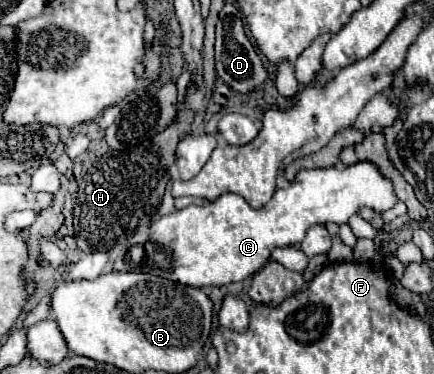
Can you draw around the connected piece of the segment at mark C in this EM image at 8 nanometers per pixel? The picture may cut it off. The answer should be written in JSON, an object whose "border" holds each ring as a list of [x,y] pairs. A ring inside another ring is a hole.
{"border":[[[358,162],[350,166],[330,166],[330,168],[314,168],[314,170],[300,170],[294,182],[288,188],[278,188],[266,206],[252,208],[242,196],[238,194],[222,194],[216,200],[204,206],[186,206],[184,210],[176,210],[174,214],[162,216],[148,228],[148,238],[142,242],[142,236],[132,236],[126,244],[126,254],[120,254],[114,270],[120,272],[150,272],[172,282],[180,282],[186,286],[220,286],[228,282],[238,282],[254,272],[258,272],[270,258],[272,250],[278,246],[292,246],[304,240],[304,234],[314,224],[336,222],[344,224],[350,216],[354,216],[360,208],[372,208],[376,212],[386,212],[398,204],[394,194],[394,186],[390,178],[382,176],[374,162]]]}

